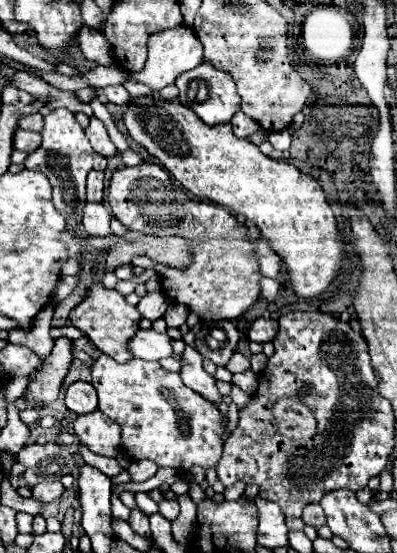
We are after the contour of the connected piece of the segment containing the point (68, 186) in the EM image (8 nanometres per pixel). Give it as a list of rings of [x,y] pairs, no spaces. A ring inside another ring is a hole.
[[[57,108],[49,116],[45,116],[45,126],[43,126],[41,136],[43,136],[43,144],[35,152],[29,154],[29,158],[25,160],[25,166],[29,170],[43,172],[49,178],[53,186],[53,204],[61,214],[79,216],[87,202],[85,200],[85,178],[93,162],[93,148],[85,136],[85,130],[79,126],[79,122],[69,110]]]

